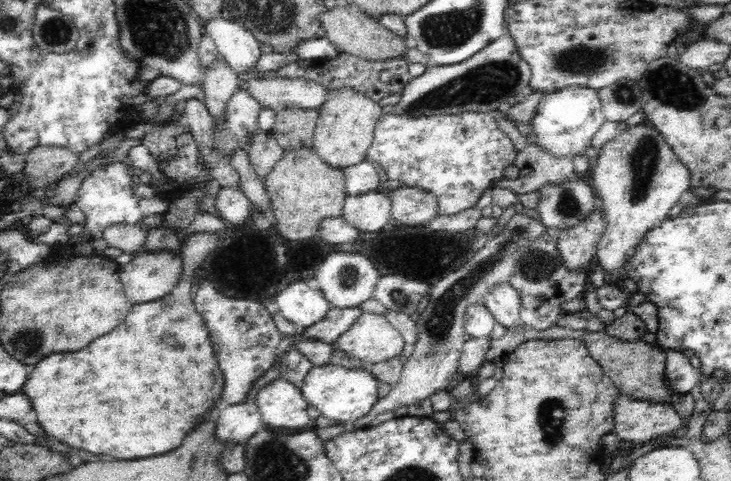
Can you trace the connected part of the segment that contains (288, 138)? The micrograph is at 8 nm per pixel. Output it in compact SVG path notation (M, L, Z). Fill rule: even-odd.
M282 110L276 114L276 121L270 133L276 137L278 144L286 149L296 149L298 147L313 148L313 136L318 120L317 110Z

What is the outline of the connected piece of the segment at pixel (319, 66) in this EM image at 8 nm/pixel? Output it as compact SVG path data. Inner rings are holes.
M338 53L331 59L302 59L291 62L275 70L275 77L306 78L317 82L328 89L352 87L367 98L378 103L383 98L401 92L402 88L412 80L408 73L408 61L404 57L388 57L387 59L364 59L352 53Z

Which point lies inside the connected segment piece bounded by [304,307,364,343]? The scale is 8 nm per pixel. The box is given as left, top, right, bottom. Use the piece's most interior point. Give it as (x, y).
(337, 320)

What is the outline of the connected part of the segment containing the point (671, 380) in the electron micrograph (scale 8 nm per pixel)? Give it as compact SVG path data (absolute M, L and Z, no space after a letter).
M670 349L665 351L665 355L665 384L671 392L690 393L692 387L706 378L699 369L690 365L684 353Z

